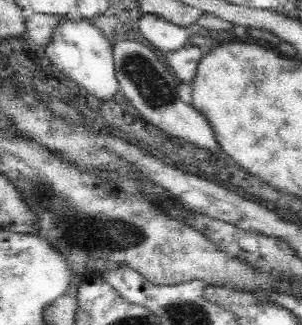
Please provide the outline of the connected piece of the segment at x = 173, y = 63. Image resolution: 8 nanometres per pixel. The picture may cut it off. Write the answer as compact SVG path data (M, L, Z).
M183 45L179 51L171 51L171 53L161 53L163 63L167 63L167 67L171 69L171 73L181 81L181 83L193 83L197 65L201 61L205 53L201 51L201 47L193 47L193 45Z

